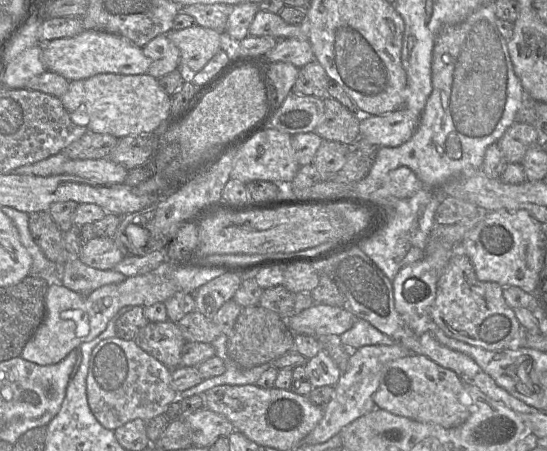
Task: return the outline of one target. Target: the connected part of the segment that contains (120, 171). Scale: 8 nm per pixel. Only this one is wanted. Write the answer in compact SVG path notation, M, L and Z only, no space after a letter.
M109 158L68 160L62 167L62 174L113 185L124 183L128 170Z

